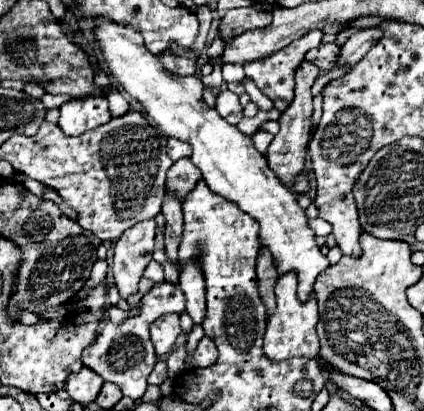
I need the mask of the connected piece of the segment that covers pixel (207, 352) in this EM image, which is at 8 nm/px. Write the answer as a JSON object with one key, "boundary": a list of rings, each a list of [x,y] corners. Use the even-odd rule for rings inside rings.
{"boundary":[[[202,338],[196,352],[194,352],[194,358],[192,358],[192,366],[196,368],[206,368],[210,364],[214,364],[218,358],[218,350],[216,350],[216,344],[212,342],[212,338]]]}

